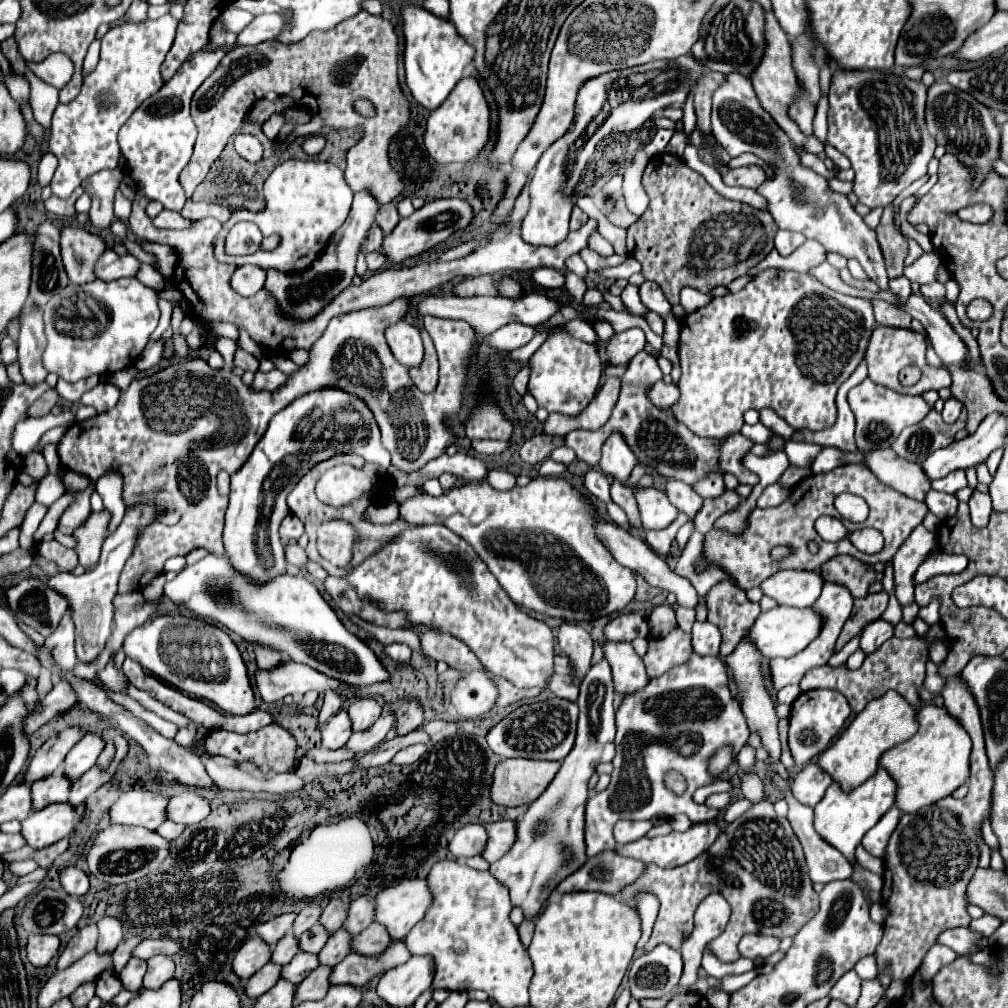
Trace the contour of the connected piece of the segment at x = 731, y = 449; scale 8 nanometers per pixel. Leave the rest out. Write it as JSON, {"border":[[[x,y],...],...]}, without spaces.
{"border":[[[736,433],[720,449],[720,465],[722,465],[722,469],[726,473],[732,473],[744,485],[756,485],[758,483],[758,475],[754,475],[752,471],[748,471],[742,465],[742,459],[750,451],[752,445],[754,443],[750,439],[746,439],[744,435]]]}

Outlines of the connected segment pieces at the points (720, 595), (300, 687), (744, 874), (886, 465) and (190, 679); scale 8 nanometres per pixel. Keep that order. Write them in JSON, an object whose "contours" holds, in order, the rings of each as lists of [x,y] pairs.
{"contours":[[[[720,581],[714,585],[708,595],[708,621],[714,623],[722,633],[720,657],[730,655],[746,631],[752,627],[760,615],[760,605],[750,603],[746,591],[732,585],[730,581]]],[[[286,661],[284,665],[280,665],[272,671],[258,669],[256,687],[258,687],[264,703],[280,703],[290,693],[302,695],[310,689],[324,693],[328,689],[346,689],[348,685],[322,675],[308,665],[302,665],[296,661]]],[[[766,795],[752,803],[752,807],[736,821],[728,823],[720,837],[710,845],[710,851],[704,851],[700,857],[674,869],[646,865],[644,877],[624,887],[618,897],[630,907],[636,907],[636,891],[654,893],[660,899],[660,913],[652,937],[646,943],[646,951],[652,951],[658,943],[668,943],[670,947],[680,949],[692,931],[692,917],[696,907],[704,897],[712,895],[712,889],[720,889],[720,893],[732,905],[726,931],[708,945],[720,961],[724,961],[724,957],[736,957],[738,941],[746,933],[758,933],[762,927],[774,927],[778,939],[794,937],[800,927],[818,911],[818,893],[812,889],[800,841],[794,835],[790,823],[774,813],[772,801],[768,801]]],[[[876,449],[872,453],[862,453],[862,463],[886,485],[904,493],[910,499],[924,501],[930,489],[928,477],[920,465],[902,461],[892,449]]],[[[154,617],[136,627],[124,641],[124,651],[130,659],[138,661],[146,671],[160,677],[168,685],[186,691],[198,699],[214,703],[230,715],[248,715],[256,709],[252,685],[246,673],[244,659],[236,643],[226,633],[226,649],[222,645],[224,631],[212,623],[202,623],[192,617]]]]}

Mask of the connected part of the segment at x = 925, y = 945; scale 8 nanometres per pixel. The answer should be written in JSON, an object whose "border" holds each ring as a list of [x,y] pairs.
{"border":[[[952,677],[948,679],[944,691],[944,705],[960,725],[964,725],[966,733],[972,739],[972,755],[970,755],[970,781],[968,781],[968,795],[958,801],[942,799],[936,805],[924,807],[914,815],[902,815],[902,821],[898,823],[896,831],[890,837],[888,853],[884,859],[884,887],[882,887],[882,901],[890,909],[890,917],[884,923],[884,937],[876,949],[878,969],[890,969],[894,979],[910,979],[914,971],[918,969],[920,961],[924,959],[926,951],[936,943],[936,937],[944,929],[952,927],[968,927],[970,915],[966,913],[966,885],[972,879],[972,873],[978,867],[978,845],[976,845],[976,829],[982,827],[982,821],[990,813],[990,799],[992,799],[992,785],[994,785],[994,773],[988,763],[988,757],[984,753],[984,735],[982,735],[982,723],[980,713],[974,697],[966,689],[966,685]]]}

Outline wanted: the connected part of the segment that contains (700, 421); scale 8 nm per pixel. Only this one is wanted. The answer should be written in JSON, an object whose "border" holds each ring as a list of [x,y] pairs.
{"border":[[[766,269],[734,295],[716,297],[710,305],[686,315],[680,327],[680,399],[672,413],[702,437],[726,437],[740,431],[742,413],[772,407],[792,429],[820,431],[836,421],[836,391],[858,367],[874,329],[872,305],[866,299],[842,295],[810,273]]]}

